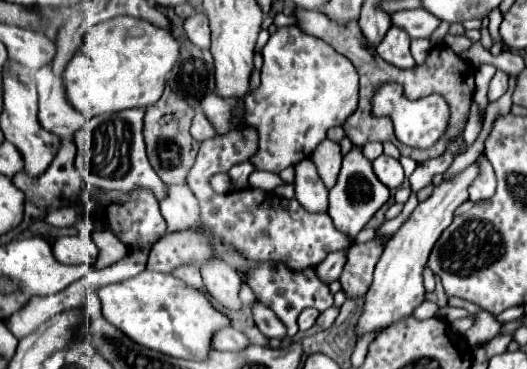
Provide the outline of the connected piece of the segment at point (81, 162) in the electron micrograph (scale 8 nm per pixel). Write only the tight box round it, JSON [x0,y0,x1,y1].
[74,108,168,202]

